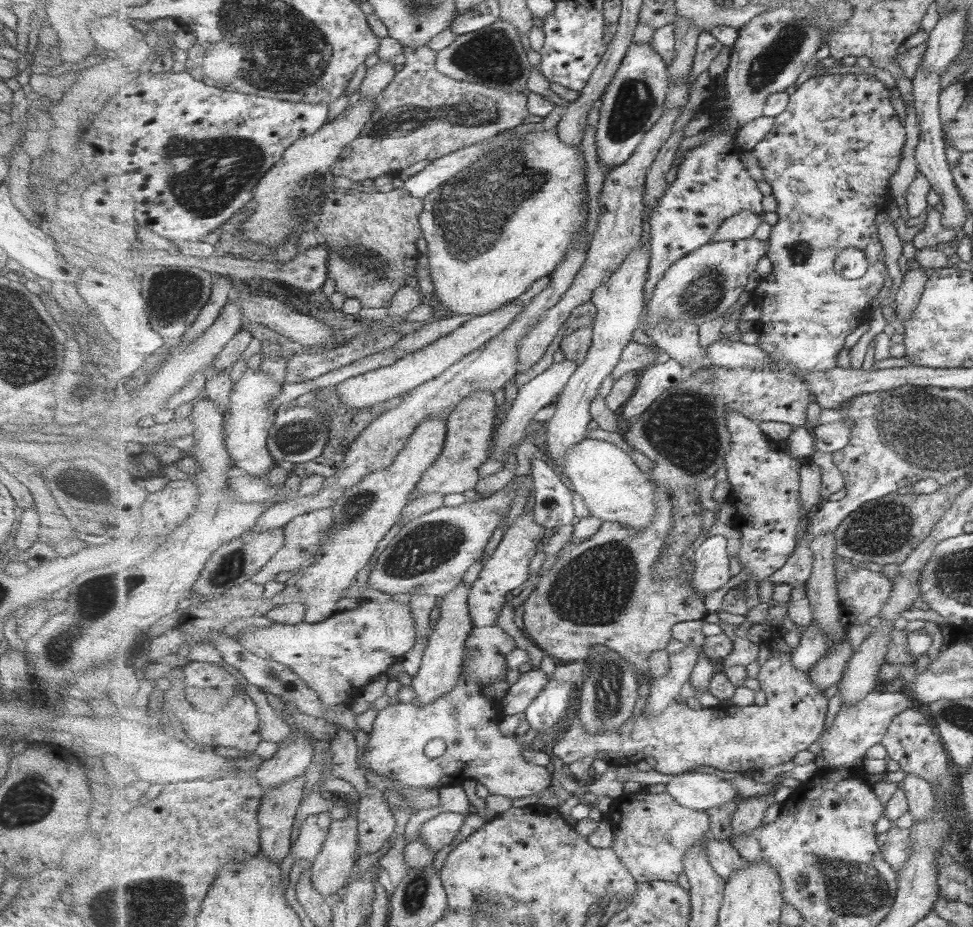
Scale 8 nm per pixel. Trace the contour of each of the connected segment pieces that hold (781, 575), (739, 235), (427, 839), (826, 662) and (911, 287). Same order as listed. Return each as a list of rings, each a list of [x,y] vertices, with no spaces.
[[[798,546],[781,571],[775,572],[768,580],[776,584],[788,584],[791,587],[806,585],[813,573],[814,551],[805,546]]]
[[[743,211],[739,215],[732,216],[715,232],[713,240],[723,242],[724,240],[745,240],[755,236],[757,228],[763,224],[763,214],[755,211]]]
[[[443,812],[421,824],[418,839],[421,839],[432,852],[443,850],[445,846],[455,842],[463,824],[465,824],[464,814]]]
[[[845,639],[844,642],[839,643],[833,653],[823,657],[809,670],[813,683],[823,690],[833,684],[838,685],[849,666],[851,656],[855,653],[853,644],[849,640]]]
[[[925,268],[908,270],[904,276],[904,280],[900,289],[896,293],[896,318],[905,324],[905,319],[913,314],[913,311],[917,309],[919,301],[926,290],[926,285],[929,280],[927,274],[925,274]]]

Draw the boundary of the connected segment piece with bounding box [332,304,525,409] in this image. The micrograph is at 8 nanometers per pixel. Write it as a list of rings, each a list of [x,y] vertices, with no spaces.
[[[507,304],[496,311],[473,317],[448,335],[433,341],[422,349],[406,354],[392,365],[355,375],[339,383],[332,390],[345,405],[360,409],[367,409],[379,402],[387,402],[391,398],[396,399],[397,396],[410,393],[421,384],[440,377],[447,368],[453,366],[461,358],[465,358],[471,352],[475,352],[477,348],[481,348],[483,344],[487,344],[487,341],[495,335],[501,334],[509,324],[515,322],[515,318],[524,308],[523,305]]]

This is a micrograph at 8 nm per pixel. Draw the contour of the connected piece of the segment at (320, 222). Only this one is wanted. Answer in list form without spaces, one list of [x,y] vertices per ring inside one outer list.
[[[333,187],[331,191],[324,194],[323,205],[321,205],[321,211],[316,215],[317,219],[317,231],[323,238],[322,244],[327,246],[329,250],[329,278],[333,278],[336,283],[336,291],[342,293],[345,298],[357,298],[360,301],[361,306],[365,308],[388,308],[393,302],[393,298],[407,286],[407,278],[409,276],[417,276],[417,268],[419,268],[419,248],[417,248],[417,240],[424,236],[424,232],[421,228],[421,213],[425,208],[425,200],[409,194],[407,190],[403,188],[393,189],[388,192],[367,193],[361,192],[356,189],[349,188],[337,188]]]

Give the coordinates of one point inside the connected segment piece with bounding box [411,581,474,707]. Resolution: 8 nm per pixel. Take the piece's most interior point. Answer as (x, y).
(442, 662)

